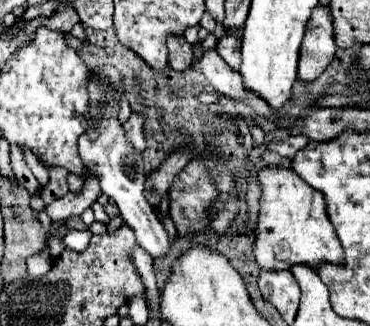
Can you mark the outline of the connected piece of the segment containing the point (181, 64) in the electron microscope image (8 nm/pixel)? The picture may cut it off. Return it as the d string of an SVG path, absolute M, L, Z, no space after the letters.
M169 38L169 66L175 72L183 72L193 64L193 48L183 38Z

